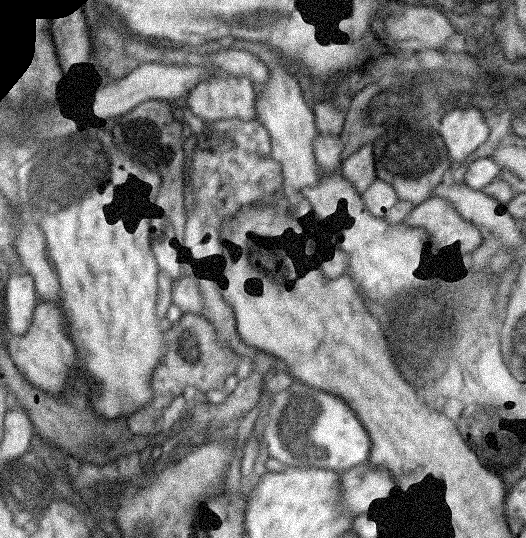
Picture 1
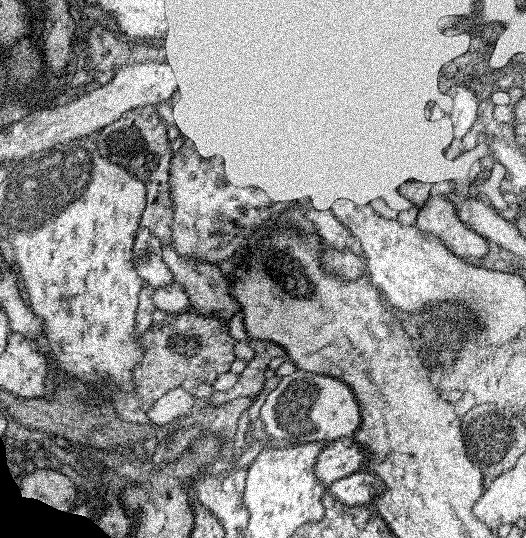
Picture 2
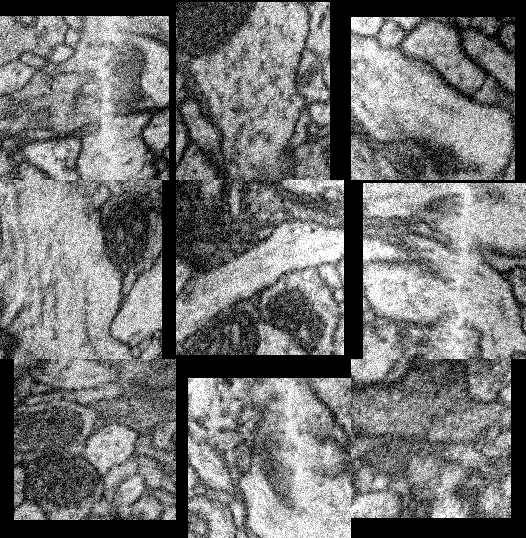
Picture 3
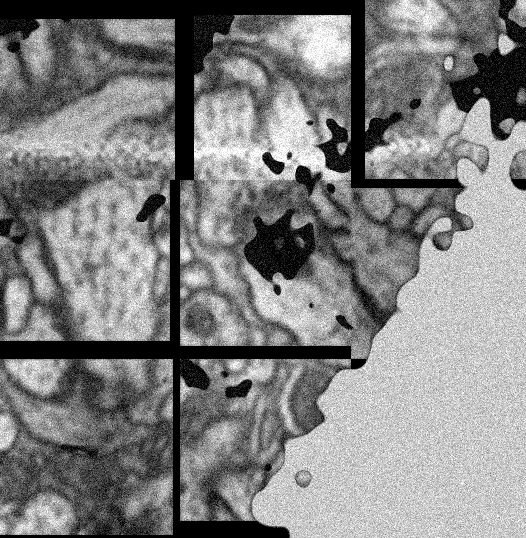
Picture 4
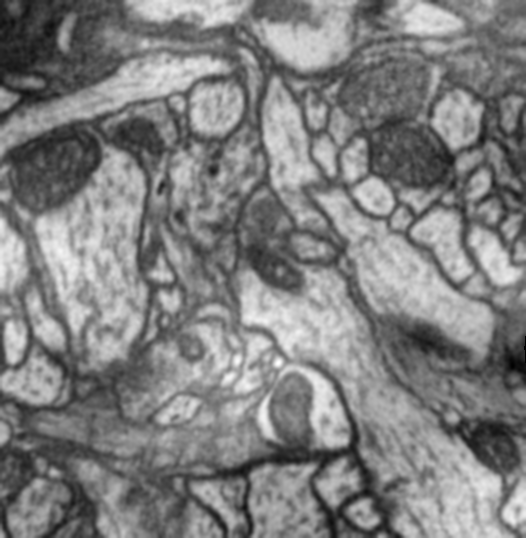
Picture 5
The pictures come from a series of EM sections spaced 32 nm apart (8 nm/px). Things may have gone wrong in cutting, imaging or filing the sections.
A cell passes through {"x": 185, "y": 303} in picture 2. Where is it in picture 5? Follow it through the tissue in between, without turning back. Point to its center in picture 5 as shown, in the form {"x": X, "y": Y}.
{"x": 169, "y": 302}

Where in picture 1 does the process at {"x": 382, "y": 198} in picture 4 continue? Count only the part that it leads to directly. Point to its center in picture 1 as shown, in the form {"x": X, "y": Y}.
{"x": 380, "y": 198}

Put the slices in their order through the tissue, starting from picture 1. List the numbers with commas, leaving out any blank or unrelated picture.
1, 4, 2, 3, 5

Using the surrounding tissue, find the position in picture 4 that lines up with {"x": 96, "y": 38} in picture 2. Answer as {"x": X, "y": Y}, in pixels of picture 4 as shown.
{"x": 78, "y": 40}

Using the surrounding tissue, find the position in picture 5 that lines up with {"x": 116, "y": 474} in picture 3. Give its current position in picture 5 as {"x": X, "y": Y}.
{"x": 467, "y": 160}

